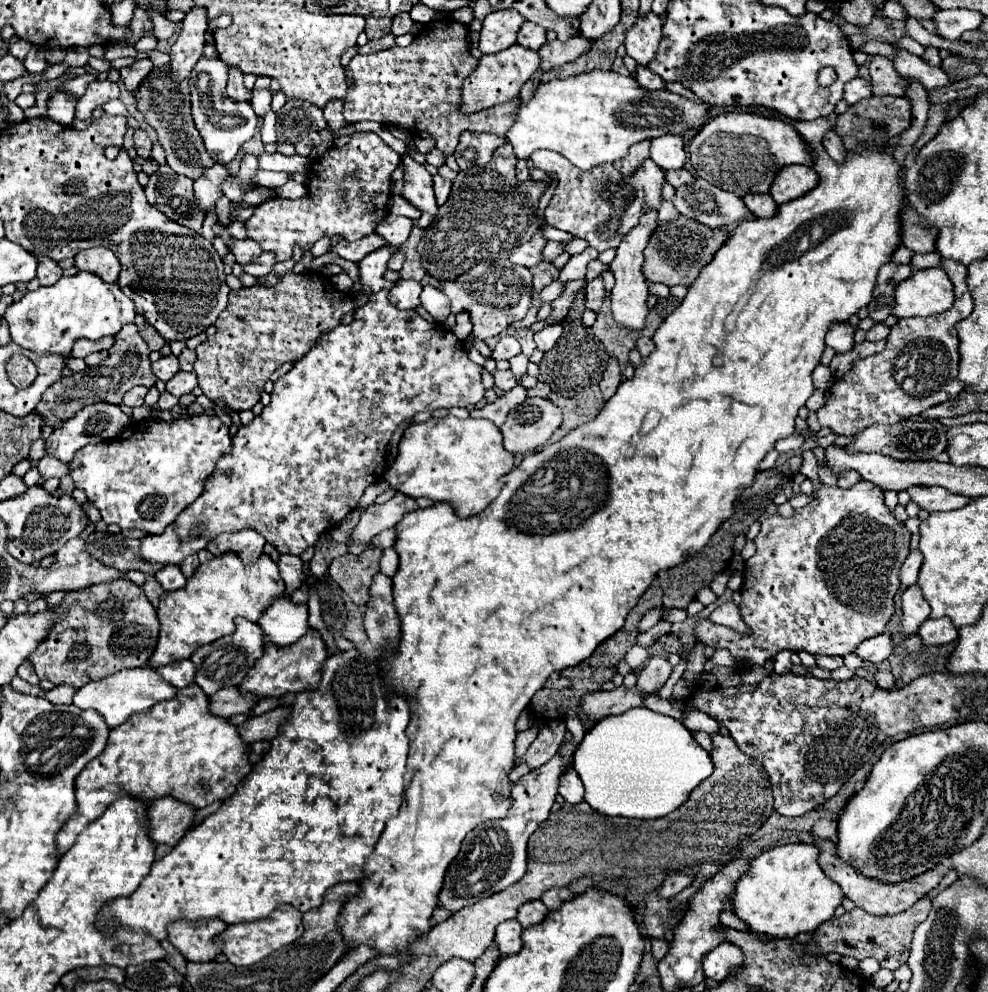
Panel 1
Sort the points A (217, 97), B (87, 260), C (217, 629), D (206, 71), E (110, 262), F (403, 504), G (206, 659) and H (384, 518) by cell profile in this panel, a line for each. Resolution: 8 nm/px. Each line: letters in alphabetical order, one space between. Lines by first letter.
A D
B E
C
F H
G

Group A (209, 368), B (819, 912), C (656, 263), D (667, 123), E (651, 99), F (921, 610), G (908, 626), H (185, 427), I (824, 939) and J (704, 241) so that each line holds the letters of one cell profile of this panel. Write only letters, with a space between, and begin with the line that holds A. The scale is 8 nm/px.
A
B
C J
D E
F G
H
I

